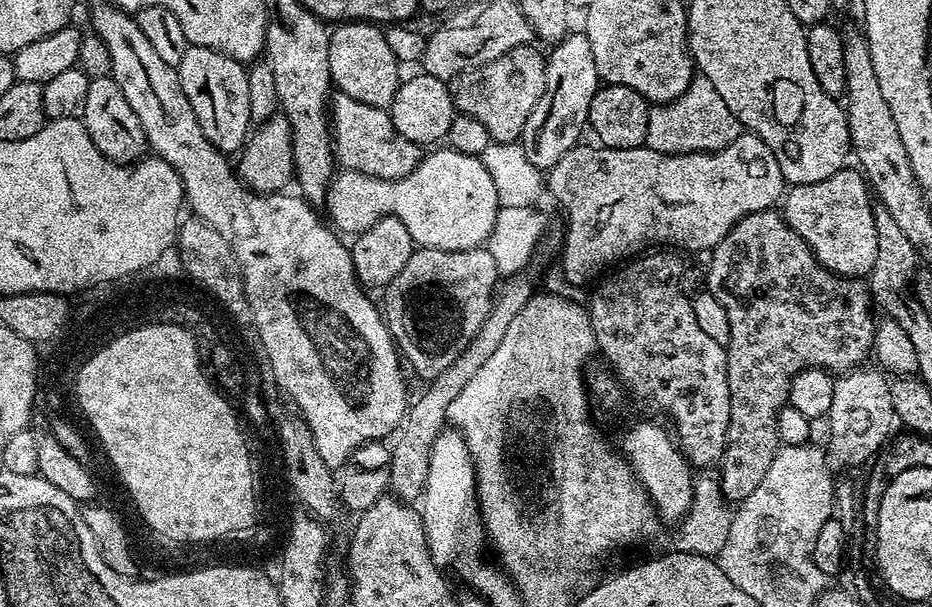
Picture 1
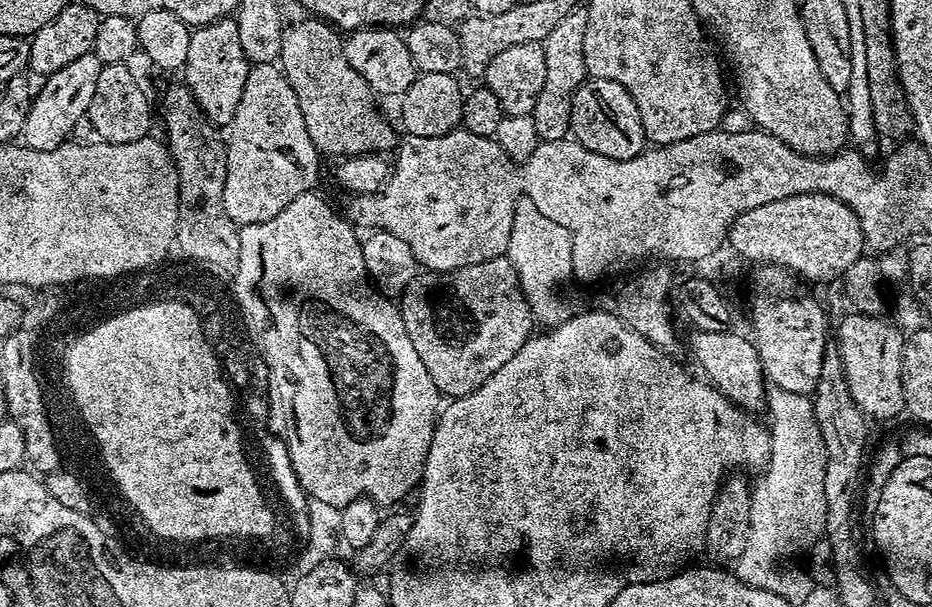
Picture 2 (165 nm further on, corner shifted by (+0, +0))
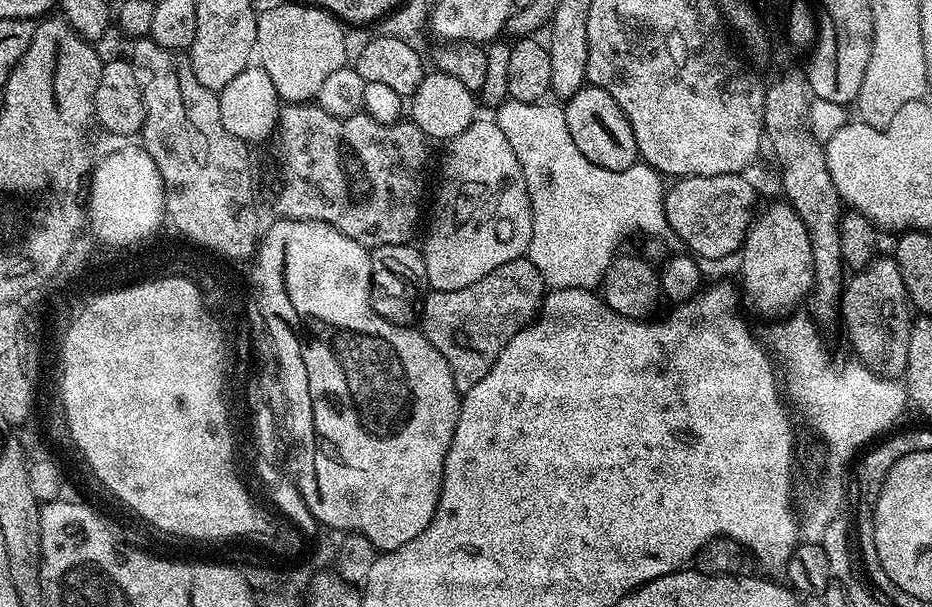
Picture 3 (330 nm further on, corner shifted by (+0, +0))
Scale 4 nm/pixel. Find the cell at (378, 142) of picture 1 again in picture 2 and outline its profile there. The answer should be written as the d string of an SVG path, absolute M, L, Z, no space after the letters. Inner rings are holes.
M319 18L304 19L308 20L285 27L278 64L298 98L310 142L325 157L391 153L397 147L398 135L391 122L376 109L377 101L366 78L346 62L341 33Z

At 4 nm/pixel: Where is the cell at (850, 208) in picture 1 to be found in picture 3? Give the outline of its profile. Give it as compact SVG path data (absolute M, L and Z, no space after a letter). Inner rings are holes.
M738 172L713 176L685 176L677 179L673 183L676 184L673 188L671 185L667 189L664 210L668 224L672 228L672 235L676 236L681 245L700 260L721 260L727 256L737 255L743 249L748 229L752 227L758 212L756 188L746 177L747 175Z

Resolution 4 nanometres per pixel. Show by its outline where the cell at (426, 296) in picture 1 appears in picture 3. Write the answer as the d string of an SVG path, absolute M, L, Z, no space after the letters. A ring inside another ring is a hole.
M527 258L511 260L498 266L498 270L490 270L490 274L478 278L478 282L470 282L470 286L462 286L462 290L429 291L423 297L422 307L418 312L418 328L434 346L434 350L438 350L442 358L446 358L456 388L463 394L469 392L474 386L478 386L482 378L486 378L490 366L494 366L506 342L510 342L514 334L518 334L527 324L536 319L544 303L545 295L546 285L531 260Z

